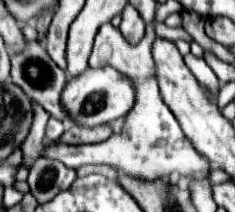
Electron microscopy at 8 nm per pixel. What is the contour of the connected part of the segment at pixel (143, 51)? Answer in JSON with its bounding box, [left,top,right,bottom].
[44,23,210,181]

